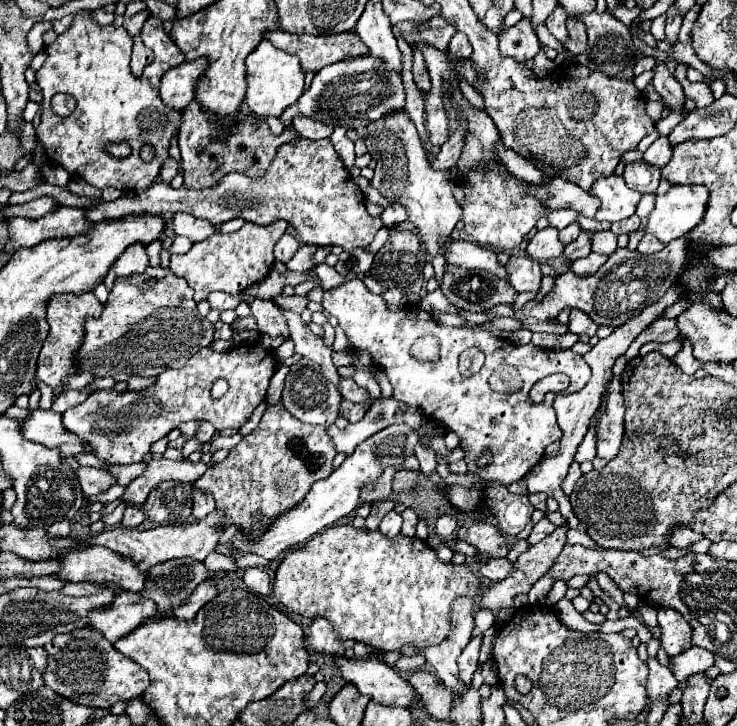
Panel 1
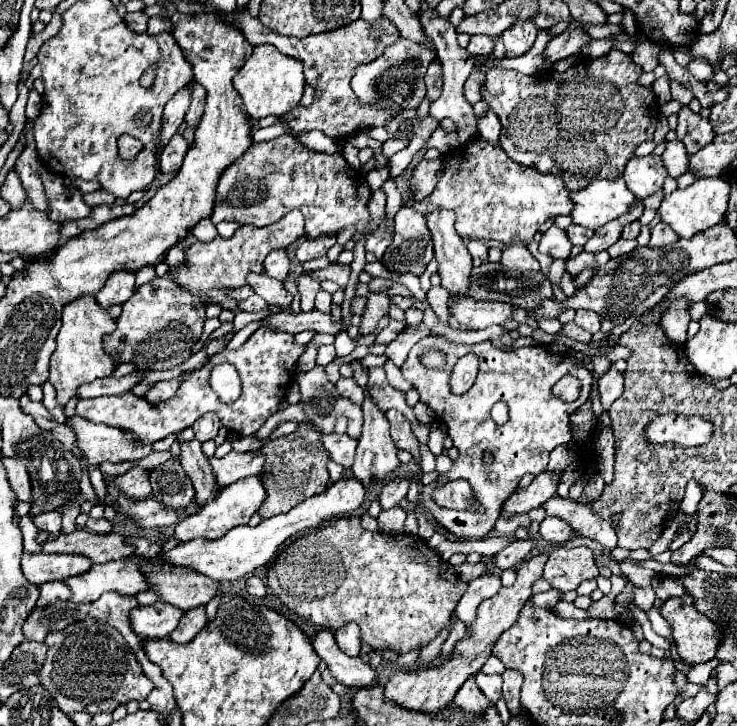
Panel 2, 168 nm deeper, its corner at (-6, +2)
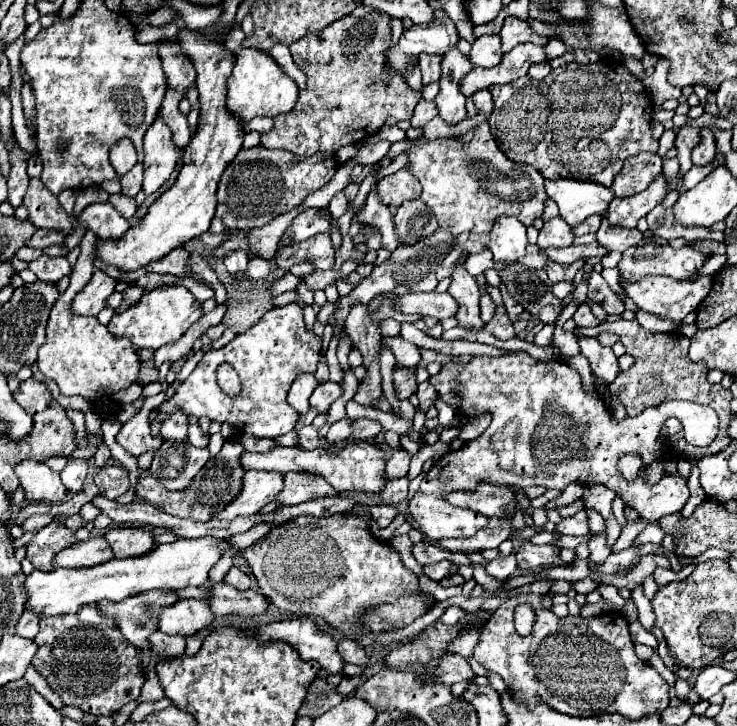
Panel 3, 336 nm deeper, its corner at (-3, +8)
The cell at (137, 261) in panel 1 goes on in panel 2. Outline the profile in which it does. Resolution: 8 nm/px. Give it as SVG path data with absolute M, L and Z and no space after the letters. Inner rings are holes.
M127 270L113 272L111 278L107 278L107 284L101 288L101 292L95 294L95 300L103 308L111 308L115 304L125 304L133 296L135 286L135 274Z

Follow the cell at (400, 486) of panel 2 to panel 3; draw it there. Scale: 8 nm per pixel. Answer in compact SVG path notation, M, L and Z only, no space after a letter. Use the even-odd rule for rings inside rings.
M402 448L394 452L394 456L388 460L386 464L386 478L388 480L396 480L396 478L404 478L408 474L408 464L410 464L410 454L404 452Z

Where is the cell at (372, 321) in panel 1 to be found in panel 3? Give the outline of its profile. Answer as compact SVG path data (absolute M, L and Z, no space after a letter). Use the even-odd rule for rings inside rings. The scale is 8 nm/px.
M522 350L506 352L498 358L476 356L476 360L470 360L470 362L450 362L450 370L448 370L448 364L442 364L442 370L430 376L428 382L436 388L440 398L456 410L456 414L466 416L468 420L474 420L484 412L492 414L492 424L478 438L464 442L458 450L448 452L430 468L430 472L424 476L420 484L420 490L410 500L412 518L416 520L424 536L434 542L442 538L468 538L488 524L486 516L476 514L469 509L454 507L445 500L446 494L452 490L476 490L476 486L480 484L504 484L504 486L514 486L514 488L524 488L524 490L534 484L542 484L546 488L558 488L558 490L564 490L570 482L604 484L612 488L614 492L620 492L624 502L632 506L640 514L640 518L644 518L646 522L658 522L662 516L676 514L682 510L682 506L686 504L690 496L686 480L680 478L680 474L664 474L664 478L658 484L650 486L642 480L642 470L640 470L640 476L634 482L626 482L616 468L616 460L628 452L640 454L644 460L644 466L652 464L654 460L660 460L662 444L658 442L658 434L660 434L662 424L668 418L678 418L682 422L684 436L687 442L694 446L708 446L718 434L718 414L710 406L690 404L690 402L680 402L680 400L664 402L660 406L644 410L636 418L624 418L618 422L606 410L604 402L598 398L596 392L588 394L582 390L580 374L574 368L570 368L558 358L552 358L546 362L534 360L528 352L522 352ZM558 414L570 416L570 426L564 426L564 422L556 420ZM450 458L454 462L454 470L456 470L454 474L458 474L458 478L454 480L450 480Z

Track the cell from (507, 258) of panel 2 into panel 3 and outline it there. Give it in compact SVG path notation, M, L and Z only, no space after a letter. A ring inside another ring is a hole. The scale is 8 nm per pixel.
M500 218L490 232L488 248L494 254L494 262L512 264L526 256L526 226L518 218Z

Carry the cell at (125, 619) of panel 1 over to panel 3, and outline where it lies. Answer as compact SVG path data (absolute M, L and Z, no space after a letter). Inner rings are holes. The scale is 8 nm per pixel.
M178 600L172 606L164 606L158 616L158 630L164 634L190 636L202 628L208 628L214 614L204 600Z

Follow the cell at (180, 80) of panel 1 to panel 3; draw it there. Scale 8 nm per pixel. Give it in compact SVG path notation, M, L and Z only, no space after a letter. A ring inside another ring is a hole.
M158 116L154 124L148 128L144 136L144 194L150 196L156 192L172 174L176 162L182 156L182 150L178 150L172 144L170 130L166 122Z

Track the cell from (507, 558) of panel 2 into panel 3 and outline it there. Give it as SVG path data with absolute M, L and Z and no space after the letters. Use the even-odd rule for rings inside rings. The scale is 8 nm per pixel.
M524 542L516 550L516 560L518 560L518 570L528 572L532 568L542 568L542 566L564 566L564 562L558 558L558 548L554 544L542 544L536 546L532 542Z

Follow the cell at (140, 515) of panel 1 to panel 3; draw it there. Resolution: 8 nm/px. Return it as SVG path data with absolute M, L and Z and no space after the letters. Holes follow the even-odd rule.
M108 464L108 466L104 466L96 474L94 482L98 484L100 494L104 494L106 498L116 500L118 496L122 496L124 492L128 492L128 488L130 488L128 468L126 466L120 466L120 464Z

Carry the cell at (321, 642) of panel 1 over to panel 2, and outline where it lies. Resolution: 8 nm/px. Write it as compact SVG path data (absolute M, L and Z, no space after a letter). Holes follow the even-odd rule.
M347 624L347 626L339 628L335 632L335 640L347 656L359 656L359 652L361 652L361 634L359 634L359 628L355 628L355 624Z

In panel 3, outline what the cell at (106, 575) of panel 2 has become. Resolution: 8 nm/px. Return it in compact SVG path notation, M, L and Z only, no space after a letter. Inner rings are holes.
M200 536L200 538L178 538L172 544L156 544L154 550L132 556L132 558L112 558L110 562L102 562L90 568L56 568L52 572L34 570L24 588L30 598L26 608L40 616L56 616L56 614L76 614L80 606L96 604L104 598L120 602L128 596L142 594L148 590L178 590L186 586L202 586L208 582L208 572L220 560L228 538Z

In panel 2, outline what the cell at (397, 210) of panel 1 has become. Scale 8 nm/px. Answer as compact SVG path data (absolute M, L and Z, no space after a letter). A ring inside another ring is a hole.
M481 136L457 146L447 156L439 154L439 150L427 150L425 158L439 158L443 162L441 178L429 198L413 204L407 202L405 206L417 208L419 212L453 210L457 214L455 230L461 238L495 240L507 246L517 242L529 244L543 222L559 214L569 214L573 208L559 176L541 174L531 166L515 164L497 144L487 144Z

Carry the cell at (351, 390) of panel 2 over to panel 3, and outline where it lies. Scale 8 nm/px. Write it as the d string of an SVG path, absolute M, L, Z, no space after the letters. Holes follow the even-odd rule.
M324 382L320 384L312 396L310 396L310 406L318 408L318 412L326 412L334 400L338 400L344 394L344 386L340 382Z

